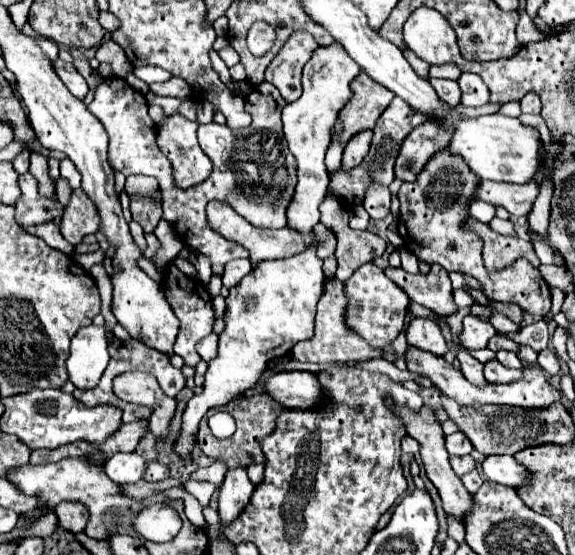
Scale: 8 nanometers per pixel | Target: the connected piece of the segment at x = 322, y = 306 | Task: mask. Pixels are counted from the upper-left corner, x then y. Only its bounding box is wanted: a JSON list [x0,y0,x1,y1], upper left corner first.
[291,279,385,363]

